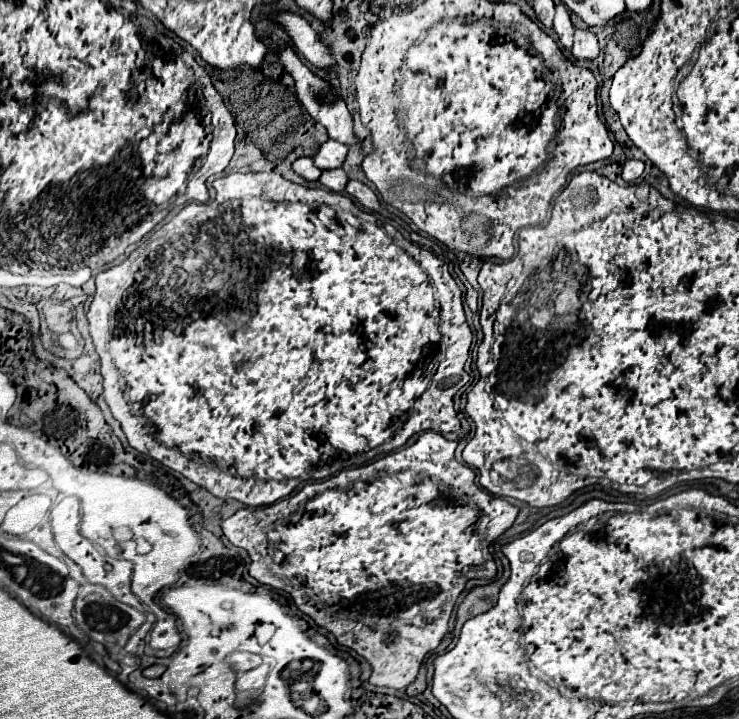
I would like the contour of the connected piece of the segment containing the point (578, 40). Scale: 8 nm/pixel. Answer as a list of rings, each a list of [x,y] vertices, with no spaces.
[[[576,30],[574,32],[574,46],[572,46],[572,54],[578,60],[594,60],[598,56],[600,48],[598,48],[598,40],[592,32],[588,30]]]

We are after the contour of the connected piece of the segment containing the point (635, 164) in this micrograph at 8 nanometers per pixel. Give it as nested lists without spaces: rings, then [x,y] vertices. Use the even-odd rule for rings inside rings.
[[[628,160],[624,164],[624,170],[622,170],[622,180],[624,182],[634,182],[636,178],[640,178],[644,172],[644,162],[642,160]]]

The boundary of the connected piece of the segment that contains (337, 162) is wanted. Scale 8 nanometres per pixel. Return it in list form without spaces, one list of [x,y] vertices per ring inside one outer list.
[[[328,138],[324,144],[320,144],[316,148],[316,154],[312,156],[312,160],[314,160],[314,164],[318,164],[320,170],[334,170],[334,168],[342,166],[346,152],[348,152],[346,144],[340,144],[340,142]]]

